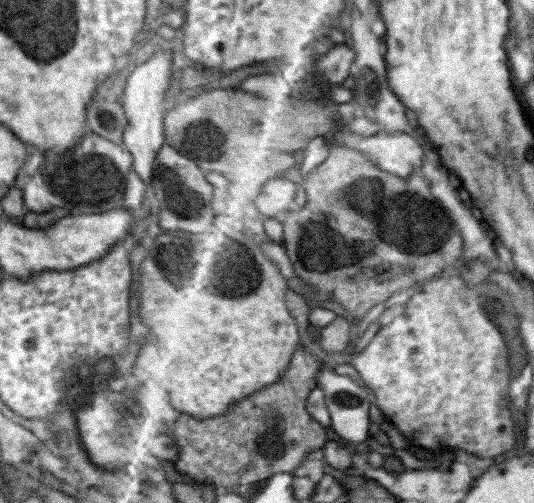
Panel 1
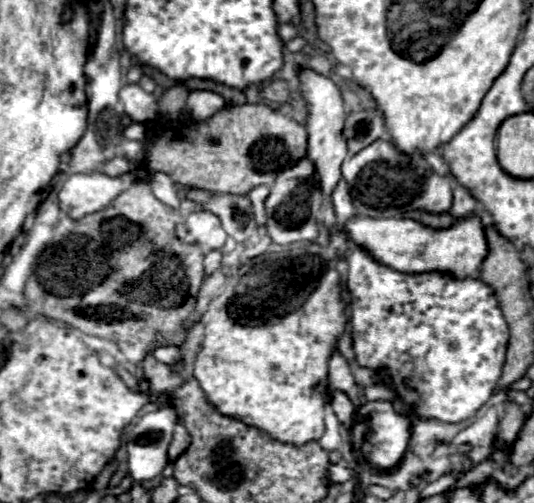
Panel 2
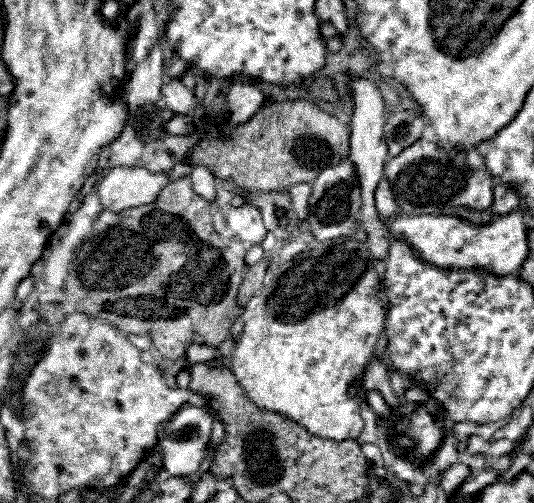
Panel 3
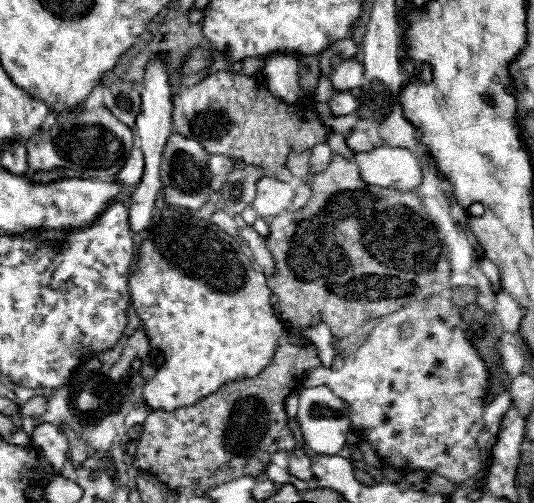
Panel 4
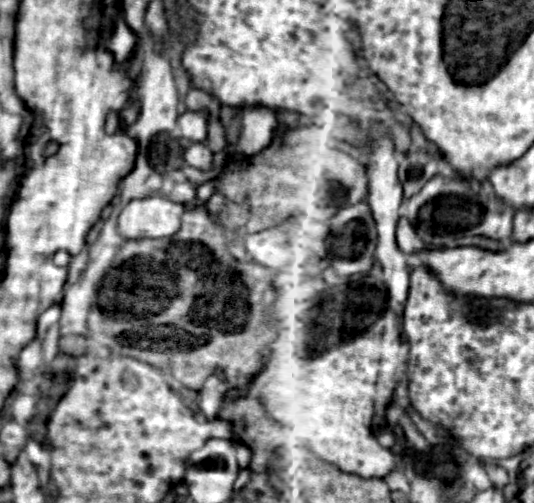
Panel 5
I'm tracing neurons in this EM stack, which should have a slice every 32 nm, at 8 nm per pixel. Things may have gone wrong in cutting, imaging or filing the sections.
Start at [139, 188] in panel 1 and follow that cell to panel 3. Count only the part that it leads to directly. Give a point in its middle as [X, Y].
[385, 206]

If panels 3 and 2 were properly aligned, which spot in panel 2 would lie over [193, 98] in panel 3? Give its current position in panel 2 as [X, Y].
[152, 103]

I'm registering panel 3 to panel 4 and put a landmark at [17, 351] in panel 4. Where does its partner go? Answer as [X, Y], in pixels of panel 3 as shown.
[494, 389]

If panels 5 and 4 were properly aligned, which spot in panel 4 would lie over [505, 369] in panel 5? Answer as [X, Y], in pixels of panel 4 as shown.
[30, 299]

